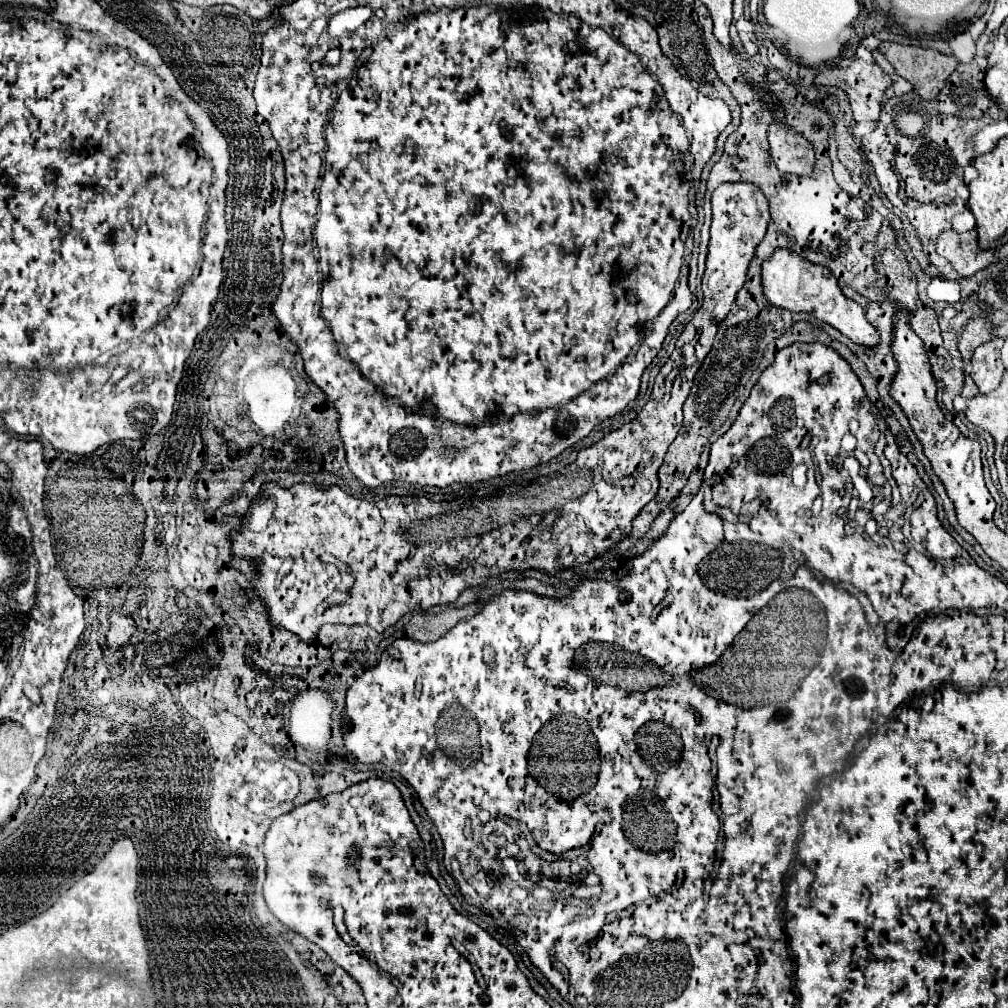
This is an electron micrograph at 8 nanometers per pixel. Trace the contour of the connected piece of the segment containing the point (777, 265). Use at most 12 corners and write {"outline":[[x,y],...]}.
{"outline":[[791,250],[763,262],[763,294],[855,344],[879,344],[863,306],[827,266]]}

